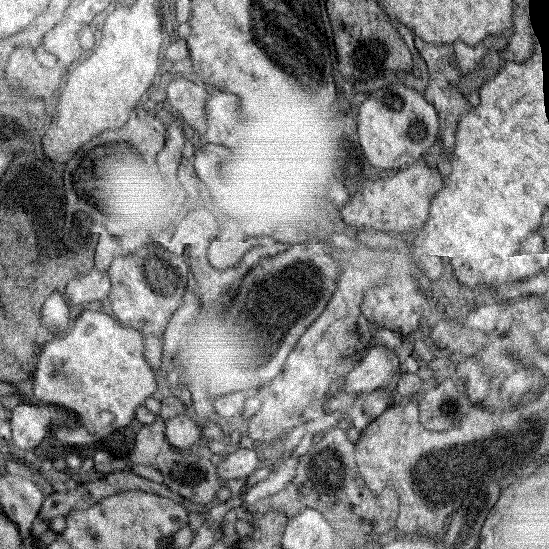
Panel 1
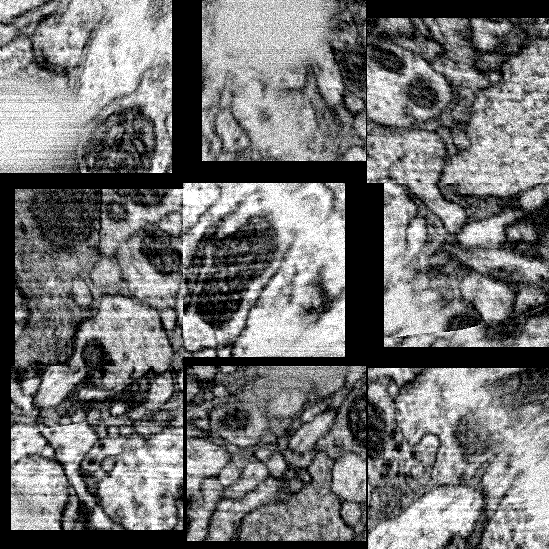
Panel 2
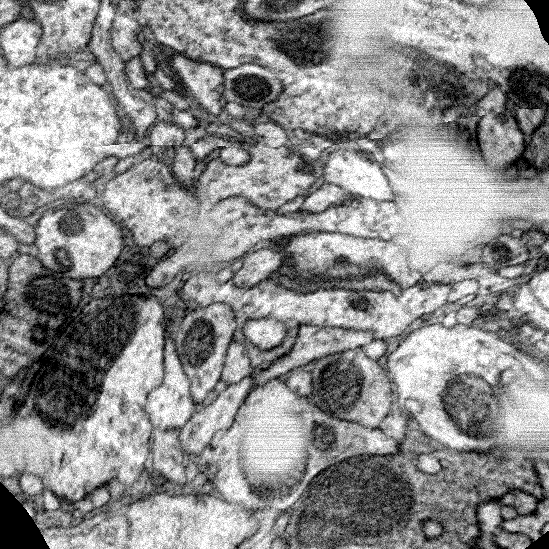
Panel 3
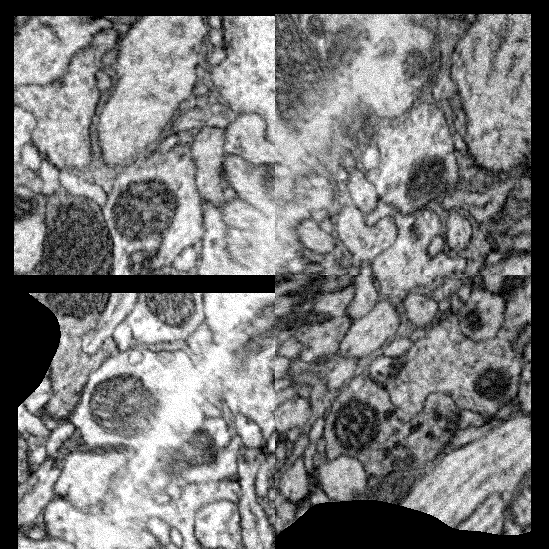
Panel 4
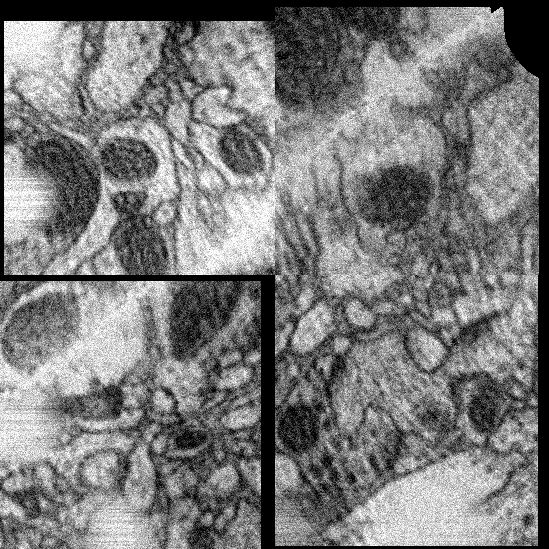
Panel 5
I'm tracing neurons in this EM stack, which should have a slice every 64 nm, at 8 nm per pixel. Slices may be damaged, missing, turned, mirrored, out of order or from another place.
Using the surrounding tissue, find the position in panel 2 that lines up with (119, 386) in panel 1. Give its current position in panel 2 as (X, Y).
(141, 361)

